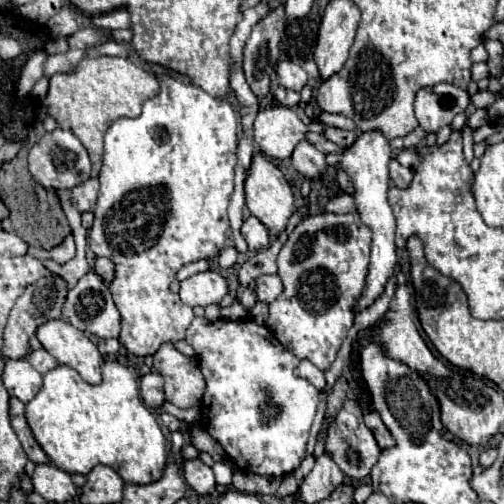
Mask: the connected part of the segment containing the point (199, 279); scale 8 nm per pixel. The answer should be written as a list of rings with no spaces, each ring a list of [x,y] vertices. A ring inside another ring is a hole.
[[[204,271],[196,273],[180,283],[180,299],[190,305],[212,305],[218,303],[228,293],[228,281],[218,271]]]

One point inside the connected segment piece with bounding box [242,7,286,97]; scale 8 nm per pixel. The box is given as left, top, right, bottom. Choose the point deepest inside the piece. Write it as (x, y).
(261, 50)

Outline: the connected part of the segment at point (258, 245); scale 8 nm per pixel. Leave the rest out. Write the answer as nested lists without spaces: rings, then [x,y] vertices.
[[[250,215],[250,217],[244,221],[244,225],[242,225],[242,235],[244,235],[246,243],[248,243],[248,249],[260,251],[260,249],[266,249],[266,247],[270,245],[270,233],[266,231],[264,223],[262,223],[258,217],[254,217],[254,215]]]

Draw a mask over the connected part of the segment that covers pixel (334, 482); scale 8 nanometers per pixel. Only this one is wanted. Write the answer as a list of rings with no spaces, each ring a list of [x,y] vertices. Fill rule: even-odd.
[[[322,455],[316,459],[314,469],[308,473],[304,483],[300,485],[300,499],[306,503],[318,503],[326,499],[346,477],[340,467],[330,459],[330,455]]]

